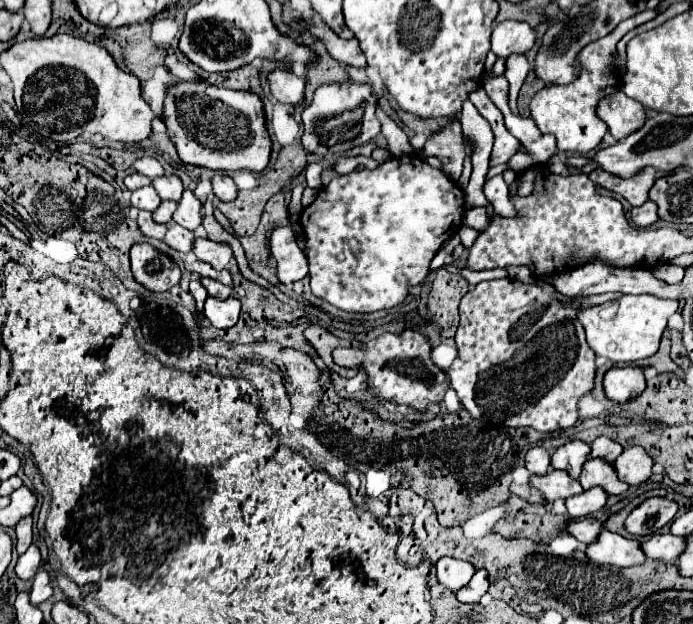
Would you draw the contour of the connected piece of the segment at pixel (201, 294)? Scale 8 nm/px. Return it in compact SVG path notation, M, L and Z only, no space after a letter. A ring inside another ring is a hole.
M192 278L192 280L190 280L190 294L192 294L194 300L196 300L198 312L202 312L204 302L206 302L206 298L208 298L208 292L206 292L206 288L202 286L202 282L200 282L198 278Z

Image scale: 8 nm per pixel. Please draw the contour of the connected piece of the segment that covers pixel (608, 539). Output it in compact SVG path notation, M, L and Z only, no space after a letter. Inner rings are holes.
M602 530L596 542L586 546L586 556L596 564L612 566L638 566L646 562L646 556L636 540L624 538L620 534Z

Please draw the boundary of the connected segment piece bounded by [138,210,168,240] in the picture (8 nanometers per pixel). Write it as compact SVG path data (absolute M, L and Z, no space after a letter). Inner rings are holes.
M144 210L138 216L138 226L140 226L142 234L146 234L150 238L156 238L156 240L162 240L166 230L168 230L166 224L158 224L158 222L152 220L152 212L144 212Z

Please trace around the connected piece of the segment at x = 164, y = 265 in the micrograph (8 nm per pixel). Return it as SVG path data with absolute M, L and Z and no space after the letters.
M146 242L130 248L130 264L134 280L150 292L168 292L182 276L178 264L170 256Z

